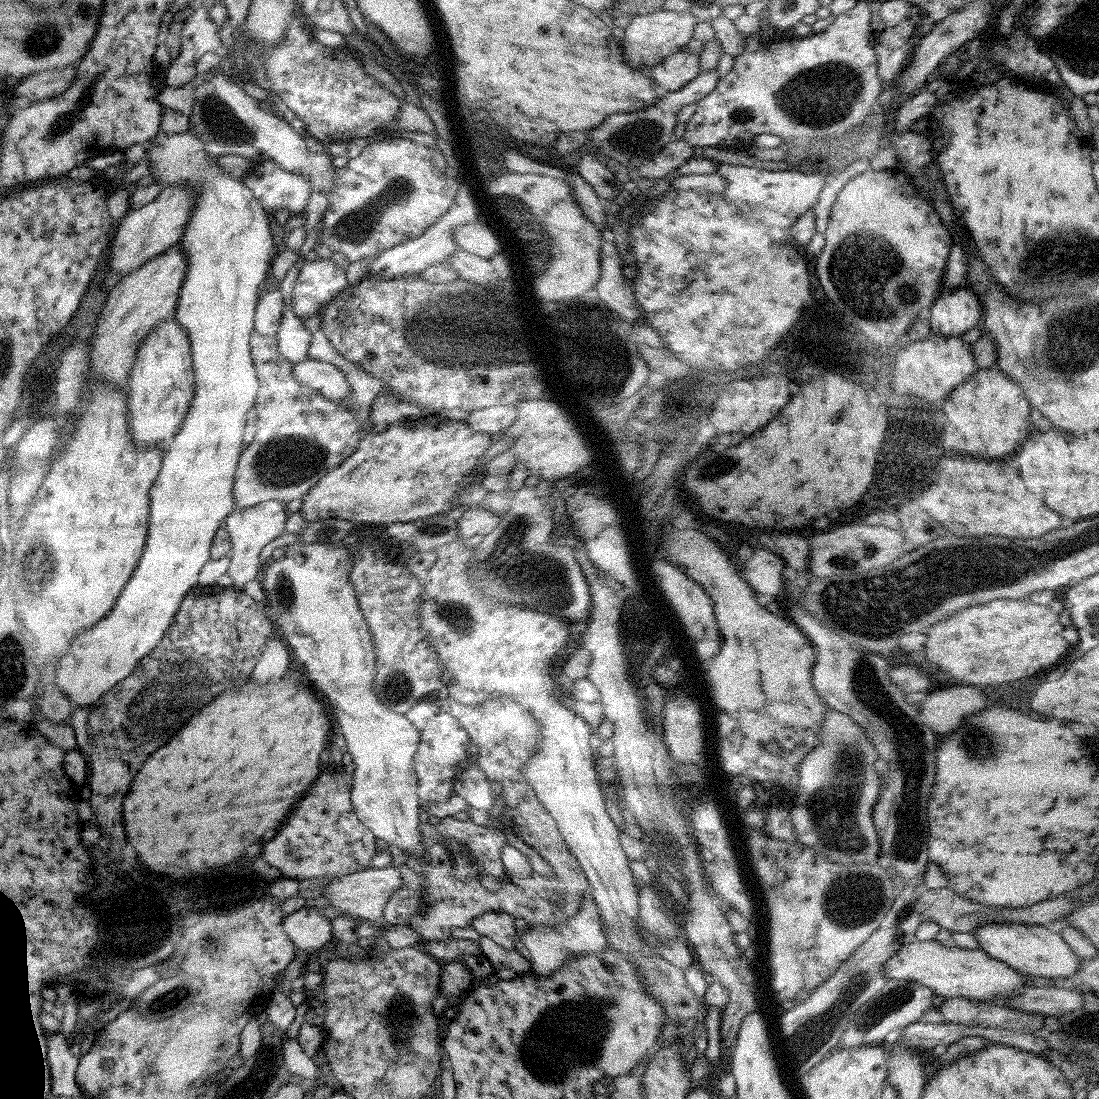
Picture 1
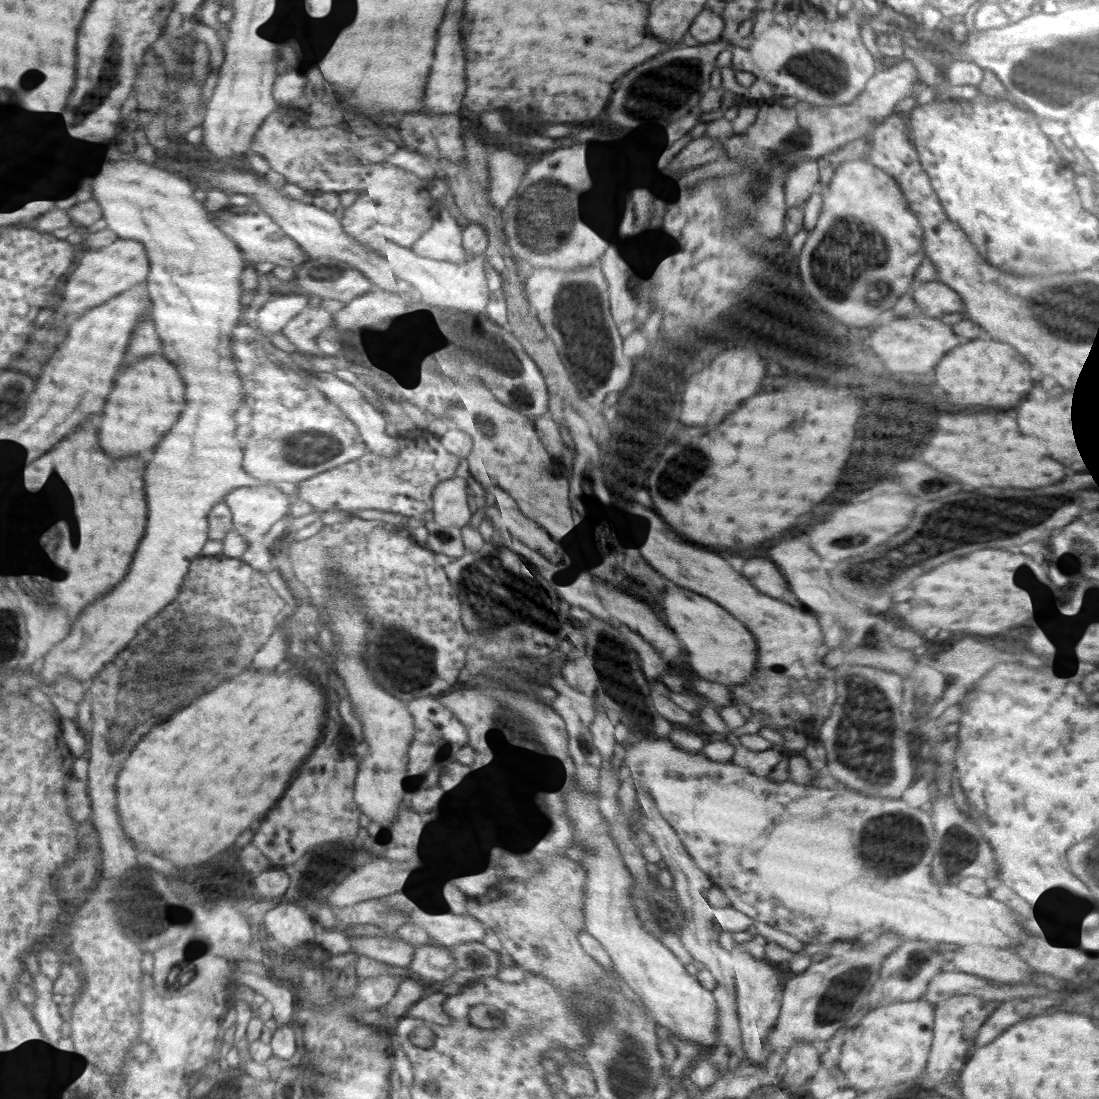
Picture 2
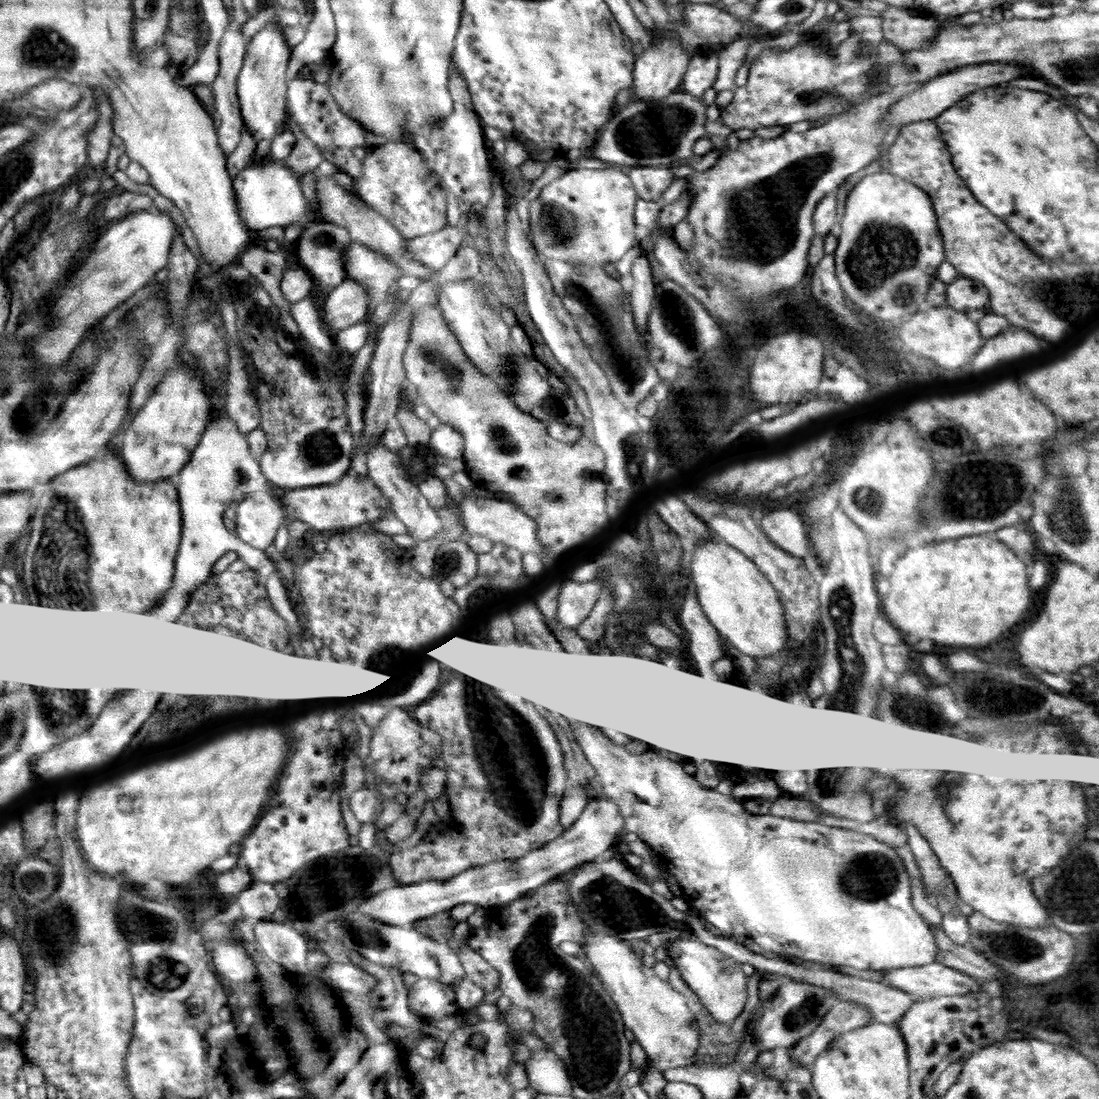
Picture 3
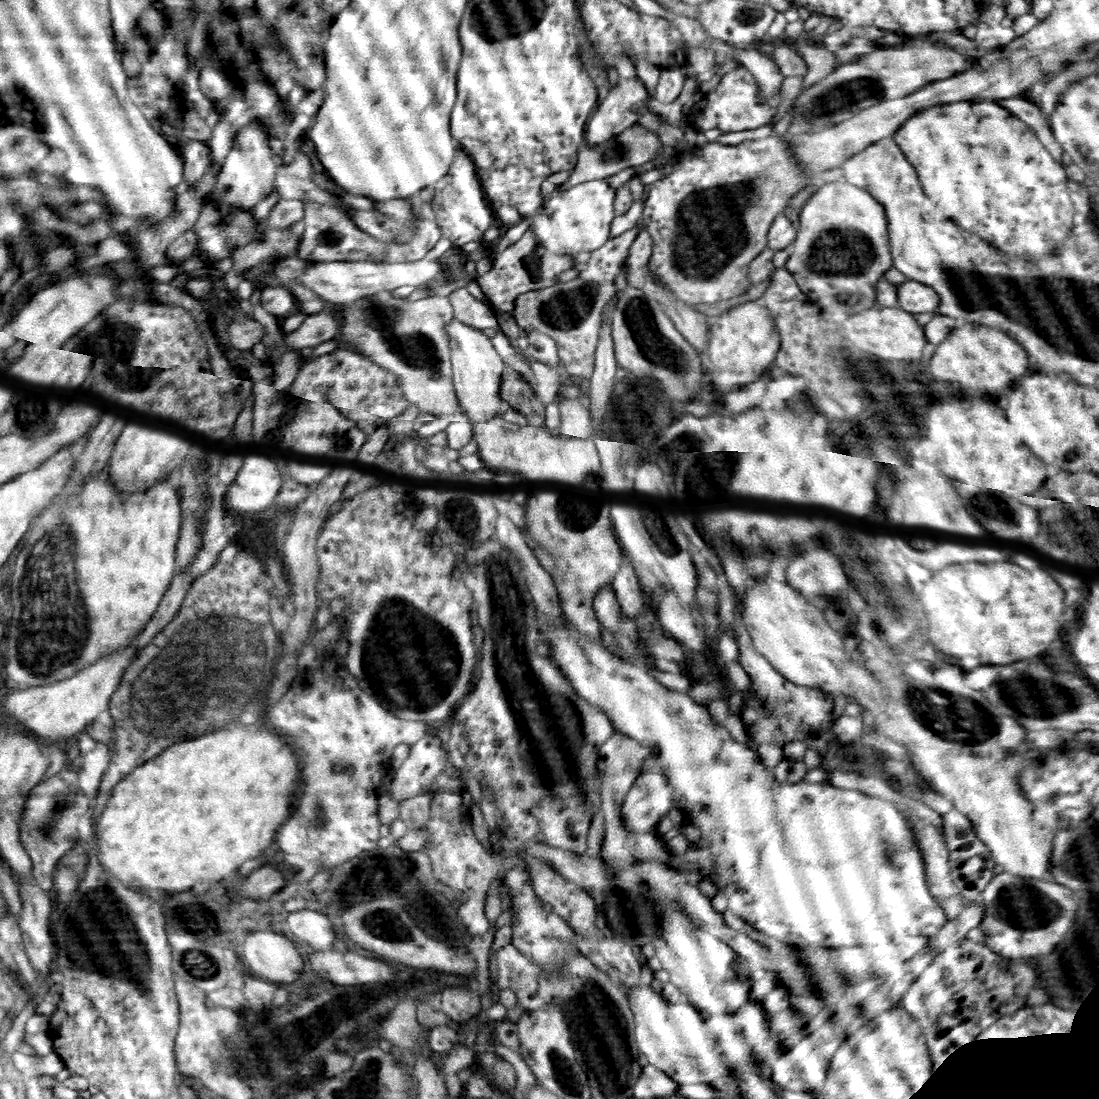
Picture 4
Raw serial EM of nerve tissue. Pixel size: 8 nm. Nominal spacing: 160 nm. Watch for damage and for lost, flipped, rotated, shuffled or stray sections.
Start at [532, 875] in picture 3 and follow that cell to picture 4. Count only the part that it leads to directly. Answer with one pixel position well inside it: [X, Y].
[649, 799]

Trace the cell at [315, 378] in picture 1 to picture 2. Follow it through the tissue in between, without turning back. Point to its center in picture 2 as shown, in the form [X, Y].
[357, 405]

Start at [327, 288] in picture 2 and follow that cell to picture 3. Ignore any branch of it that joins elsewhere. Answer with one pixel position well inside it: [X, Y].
[322, 248]

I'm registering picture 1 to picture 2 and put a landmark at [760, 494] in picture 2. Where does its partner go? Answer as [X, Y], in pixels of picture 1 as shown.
[789, 498]

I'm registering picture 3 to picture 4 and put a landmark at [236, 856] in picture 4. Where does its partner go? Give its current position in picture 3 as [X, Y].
[201, 862]

